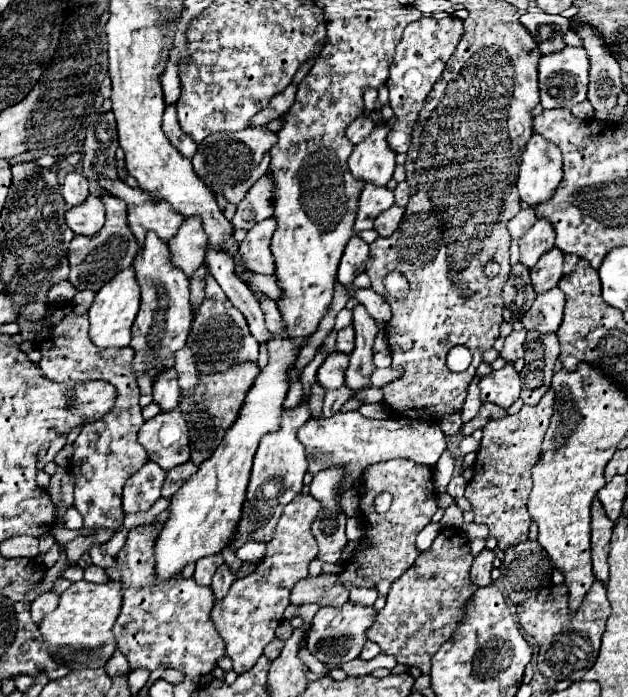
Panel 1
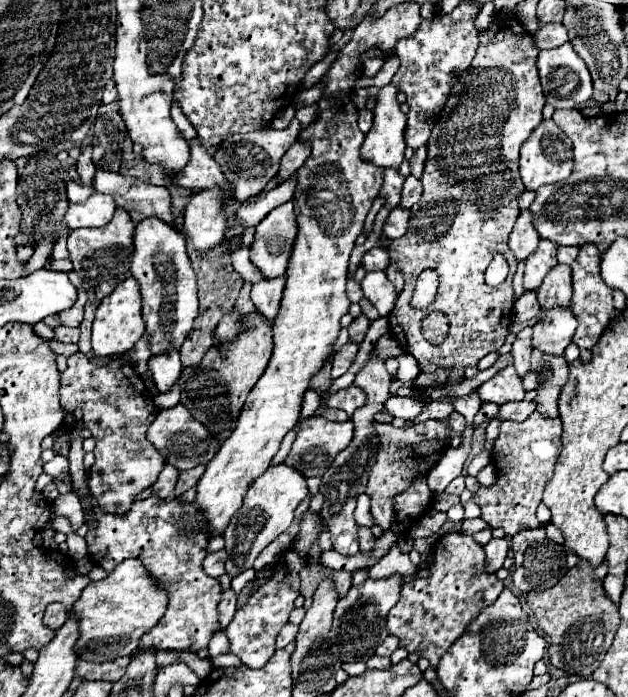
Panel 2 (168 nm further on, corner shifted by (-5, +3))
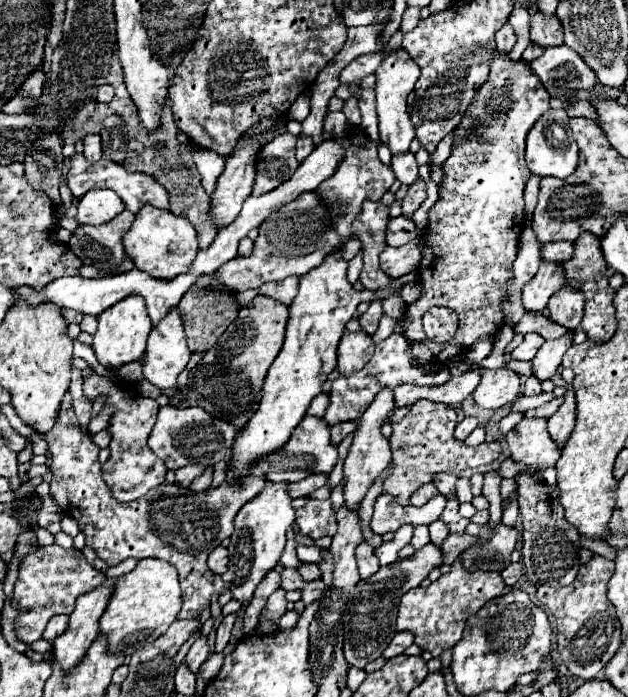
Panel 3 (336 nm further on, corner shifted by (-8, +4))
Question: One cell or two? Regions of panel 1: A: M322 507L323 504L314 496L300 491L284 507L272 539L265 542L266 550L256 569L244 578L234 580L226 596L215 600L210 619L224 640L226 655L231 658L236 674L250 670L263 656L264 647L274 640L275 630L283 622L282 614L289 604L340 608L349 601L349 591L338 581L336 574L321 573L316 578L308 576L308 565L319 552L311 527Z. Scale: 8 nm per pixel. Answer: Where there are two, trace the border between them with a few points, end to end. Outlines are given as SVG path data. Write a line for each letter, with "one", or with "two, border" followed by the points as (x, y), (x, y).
A: two, border (308, 576), (301, 579), (291, 589), (291, 603)

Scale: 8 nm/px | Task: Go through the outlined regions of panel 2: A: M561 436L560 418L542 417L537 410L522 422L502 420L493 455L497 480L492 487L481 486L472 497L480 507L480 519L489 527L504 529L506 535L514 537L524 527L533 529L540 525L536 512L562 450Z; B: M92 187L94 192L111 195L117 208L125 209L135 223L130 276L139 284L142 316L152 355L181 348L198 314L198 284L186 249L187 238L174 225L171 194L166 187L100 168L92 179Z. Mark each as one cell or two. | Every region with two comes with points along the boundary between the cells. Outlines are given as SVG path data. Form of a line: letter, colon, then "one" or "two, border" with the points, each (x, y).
A: one
B: two, border (135, 224), (149, 216), (157, 216), (168, 224), (173, 224)

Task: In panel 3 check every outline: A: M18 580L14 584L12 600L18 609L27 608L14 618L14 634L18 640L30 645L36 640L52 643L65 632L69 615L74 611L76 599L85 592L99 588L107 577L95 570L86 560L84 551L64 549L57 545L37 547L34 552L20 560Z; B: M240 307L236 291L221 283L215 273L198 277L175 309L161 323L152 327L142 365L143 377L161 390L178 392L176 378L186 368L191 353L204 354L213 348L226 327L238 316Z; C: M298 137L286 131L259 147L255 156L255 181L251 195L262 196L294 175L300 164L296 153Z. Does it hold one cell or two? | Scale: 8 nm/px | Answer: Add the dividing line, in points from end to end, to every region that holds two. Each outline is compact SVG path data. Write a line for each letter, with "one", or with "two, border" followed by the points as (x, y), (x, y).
A: two, border (68, 615), (65, 613), (54, 615), (45, 625), (42, 632), (43, 638)
B: two, border (176, 308), (181, 317), (187, 348), (191, 352)
C: one

